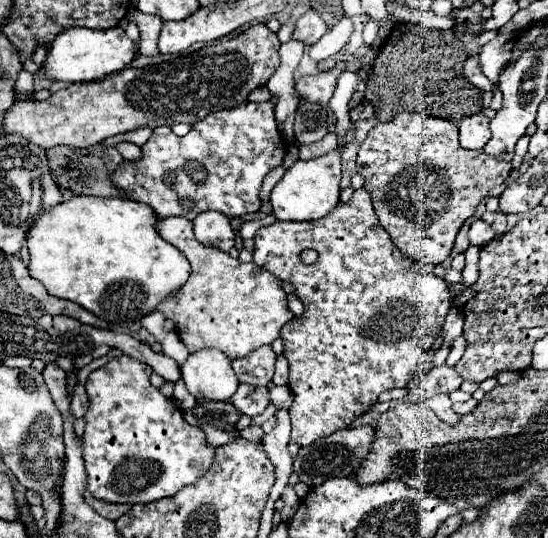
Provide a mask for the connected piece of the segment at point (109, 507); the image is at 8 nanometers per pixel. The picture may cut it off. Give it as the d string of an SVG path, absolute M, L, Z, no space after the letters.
M88 490L84 492L84 502L88 506L94 508L94 512L98 512L102 518L108 518L108 520L116 520L120 518L124 512L130 510L130 506L124 506L124 504L106 504L106 502L100 502L96 498L92 498L92 494L88 494Z

